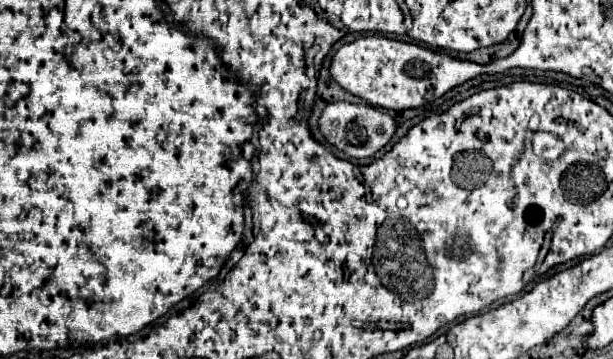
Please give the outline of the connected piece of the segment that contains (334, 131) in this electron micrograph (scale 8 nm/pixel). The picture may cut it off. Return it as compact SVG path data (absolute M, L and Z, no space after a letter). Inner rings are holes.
M347 101L329 103L319 117L319 131L323 133L323 137L333 147L337 147L339 151L343 151L355 159L375 155L381 147L385 147L391 141L395 127L397 125L395 125L395 119L391 115L387 115L371 105L353 105Z

